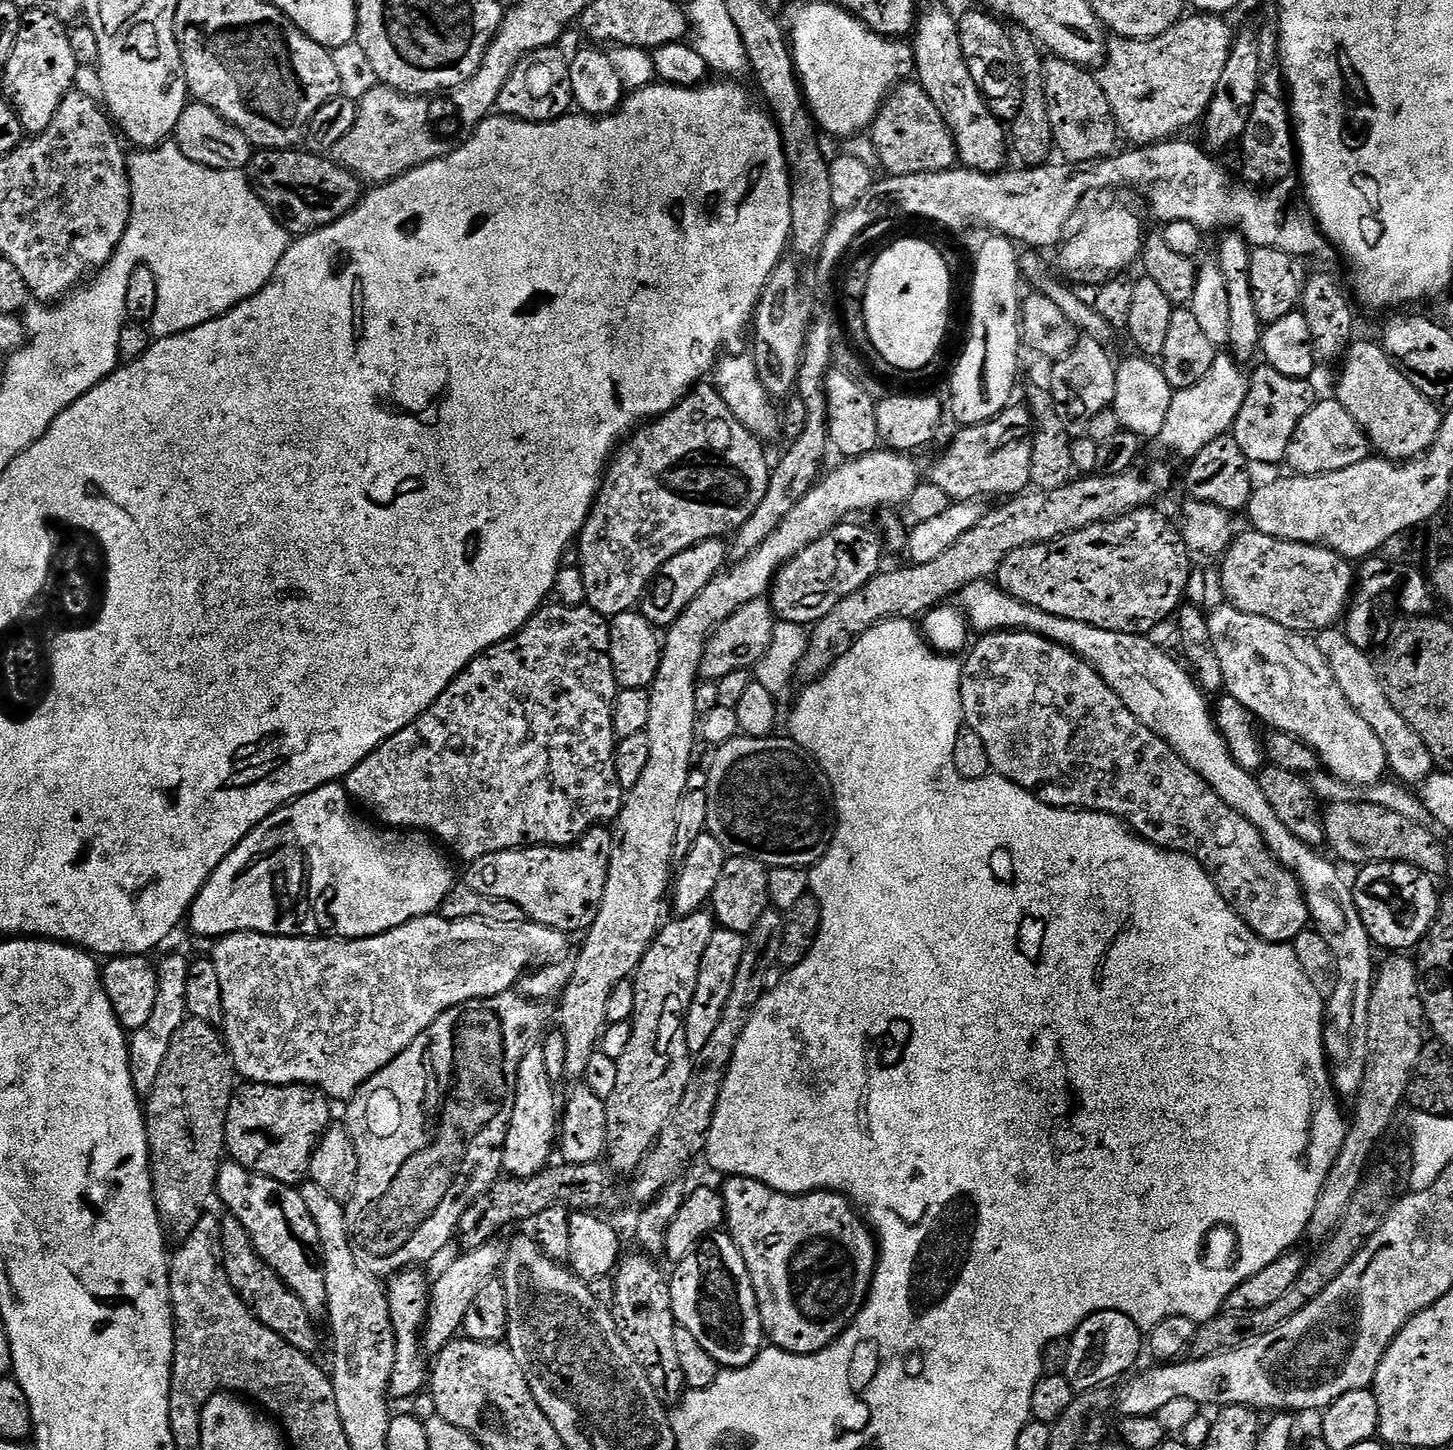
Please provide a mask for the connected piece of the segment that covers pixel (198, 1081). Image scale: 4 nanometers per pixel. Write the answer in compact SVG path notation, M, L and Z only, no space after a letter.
M185 1020L170 1042L170 1050L152 1092L146 1096L144 1114L144 1122L148 1126L148 1159L152 1165L152 1197L156 1200L160 1223L169 1237L190 1235L194 1226L198 1226L200 1219L206 1215L204 1203L213 1199L216 1176L226 1156L226 1114L237 1087L236 1080L238 1076L232 1067L232 1057L228 1055L223 1035L213 1025L201 1020Z

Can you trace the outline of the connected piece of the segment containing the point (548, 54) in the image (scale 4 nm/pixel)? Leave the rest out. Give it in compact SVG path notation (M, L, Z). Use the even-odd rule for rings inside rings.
M556 46L539 48L517 62L510 78L506 78L506 86L502 86L502 94L498 94L495 111L499 115L531 124L545 124L573 111L569 57L563 56L558 49Z

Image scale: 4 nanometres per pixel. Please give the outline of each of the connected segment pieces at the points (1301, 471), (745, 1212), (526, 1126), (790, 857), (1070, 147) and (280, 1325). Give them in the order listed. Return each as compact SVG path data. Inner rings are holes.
M1321 399L1298 422L1298 430L1294 430L1294 438L1290 442L1290 450L1286 461L1293 473L1301 476L1317 476L1330 474L1334 470L1346 470L1346 466L1354 466L1358 462L1369 459L1370 445L1368 435L1354 422L1350 410L1342 406L1339 400Z
M730 1176L723 1182L725 1183L724 1188L722 1187L722 1195L726 1231L738 1246L738 1250L746 1262L746 1270L750 1270L750 1278L754 1286L765 1337L775 1347L782 1349L783 1352L792 1352L795 1356L809 1356L830 1347L848 1329L849 1324L852 1323L852 1317L859 1309L863 1308L865 1300L868 1299L868 1291L872 1289L872 1276L876 1273L878 1259L878 1245L872 1229L868 1227L856 1205L847 1196L841 1196L839 1192L806 1192L799 1196L790 1196L787 1192L775 1192L770 1186L745 1176Z
M528 1048L522 1058L522 1066L518 1066L514 1110L504 1143L503 1171L509 1177L536 1176L543 1168L549 1167L548 1155L554 1152L558 1140L558 1100L556 1104L555 1090L554 1083L546 1072L542 1048Z
M780 734L770 736L745 736L736 735L732 740L727 741L720 747L717 747L712 753L712 768L707 769L708 774L708 793L710 794L710 806L708 807L708 827L707 831L727 852L734 856L749 856L758 862L762 862L769 869L778 867L794 867L811 869L822 857L830 850L833 838L836 837L836 795L832 792L832 783L830 778L822 770L819 762L811 756L798 742L791 738L783 740Z
M1059 58L1049 59L1044 65L1054 148L1064 155L1061 157L1065 161L1074 164L1091 164L1111 157L1117 151L1118 129L1108 96L1102 90L1099 79L1088 72L1091 71L1087 67Z
M231 1214L225 1215L220 1225L220 1247L224 1249L226 1278L230 1278L230 1286L234 1286L238 1298L242 1298L254 1318L258 1318L262 1326L274 1330L278 1338L286 1338L290 1346L316 1354L320 1348L320 1336L316 1333L317 1321L302 1304L302 1298L298 1298L294 1290L286 1287L272 1267L262 1257L257 1256L246 1226L242 1226L242 1222L235 1220Z

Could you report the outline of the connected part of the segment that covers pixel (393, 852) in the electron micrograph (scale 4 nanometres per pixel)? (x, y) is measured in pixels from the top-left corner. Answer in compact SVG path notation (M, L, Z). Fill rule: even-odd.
M343 783L324 784L304 796L299 796L266 817L246 839L234 849L210 874L210 878L202 886L190 909L192 928L200 936L211 938L232 938L238 932L261 932L267 936L307 936L309 938L339 938L342 940L361 940L367 936L377 936L383 932L394 930L406 922L419 916L430 916L439 913L440 903L454 886L452 868L443 856L441 845L431 835L420 830L389 830L375 823L367 824L360 816L352 813L354 807L350 793Z

